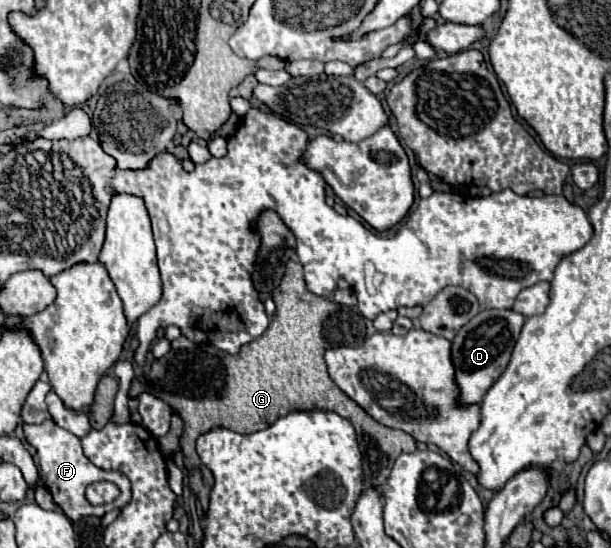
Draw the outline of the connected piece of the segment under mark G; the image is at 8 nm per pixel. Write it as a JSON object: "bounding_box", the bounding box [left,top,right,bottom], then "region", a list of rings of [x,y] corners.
{"bounding_box":[130,261,416,511],"region":[[[290,261],[286,265],[286,275],[282,277],[272,297],[278,301],[276,315],[272,317],[270,327],[262,337],[244,345],[238,355],[222,353],[220,349],[210,345],[194,347],[190,351],[170,349],[166,357],[154,361],[150,371],[134,379],[130,387],[130,395],[150,391],[180,413],[184,421],[180,447],[184,453],[184,463],[190,469],[190,487],[202,501],[204,511],[208,507],[210,491],[214,487],[214,477],[206,467],[202,467],[194,445],[198,435],[204,435],[206,431],[210,431],[210,427],[222,425],[236,433],[248,435],[254,431],[264,431],[270,423],[274,423],[274,419],[280,419],[290,411],[308,411],[314,407],[322,411],[336,411],[338,415],[354,423],[358,443],[364,449],[362,469],[364,485],[368,487],[386,485],[396,457],[400,453],[416,451],[416,441],[412,439],[412,435],[376,423],[350,397],[342,395],[342,391],[338,391],[338,387],[332,383],[330,375],[326,375],[324,351],[332,341],[336,341],[336,335],[332,335],[330,341],[324,339],[326,329],[342,329],[344,343],[364,341],[364,317],[360,313],[352,313],[350,307],[336,305],[310,293],[304,283],[304,269],[296,261]]]}

